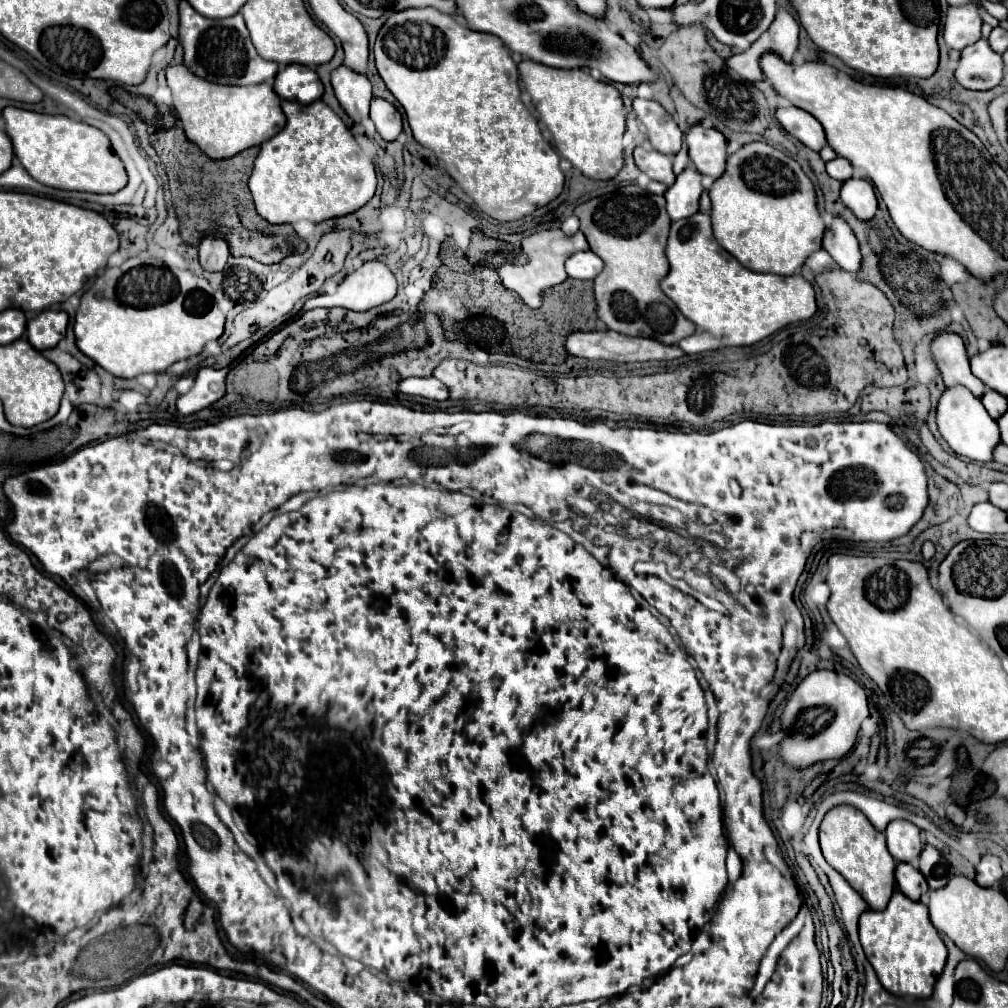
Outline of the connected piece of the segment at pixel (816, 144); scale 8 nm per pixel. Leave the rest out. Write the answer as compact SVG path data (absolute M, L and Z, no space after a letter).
M795 106L779 108L777 110L777 120L781 122L781 126L789 134L799 138L805 146L809 146L815 152L819 152L827 144L823 126L809 112L801 110L801 108L795 108Z

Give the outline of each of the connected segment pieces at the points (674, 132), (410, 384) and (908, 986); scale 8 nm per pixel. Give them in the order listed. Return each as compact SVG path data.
M633 100L633 112L647 130L651 146L661 154L677 154L681 148L683 132L671 118L671 114L655 100Z
M405 378L399 382L399 392L407 396L423 396L429 400L447 400L449 390L437 378Z
M895 892L885 910L867 910L859 918L859 938L881 984L895 996L931 998L933 986L945 968L947 948L929 920L927 906Z

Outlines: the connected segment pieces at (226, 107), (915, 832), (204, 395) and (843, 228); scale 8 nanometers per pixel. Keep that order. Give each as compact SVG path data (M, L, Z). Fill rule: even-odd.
M183 64L167 68L167 84L173 90L173 106L181 118L187 138L213 160L233 158L251 146L259 146L285 126L281 98L273 88L269 88L269 84L245 88L209 84L207 80L193 76Z
M893 820L885 828L887 850L895 862L913 862L921 854L919 828L905 820Z
M201 368L195 376L195 386L187 394L179 396L177 410L181 414L193 414L193 412L199 412L199 410L211 406L219 398L223 398L227 372L229 372L227 368L223 368L223 370Z
M835 216L833 224L827 228L823 238L823 248L843 270L851 274L857 274L861 270L861 252L857 238L843 218Z

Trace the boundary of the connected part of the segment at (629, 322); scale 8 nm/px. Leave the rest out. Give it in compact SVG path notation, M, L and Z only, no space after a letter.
M627 184L607 196L575 206L575 216L581 220L581 232L587 236L591 250L605 262L603 272L595 278L595 298L597 314L607 328L627 336L655 338L663 344L677 344L695 334L695 326L659 286L669 272L665 246L671 218L665 212L663 196L649 194L637 184Z

